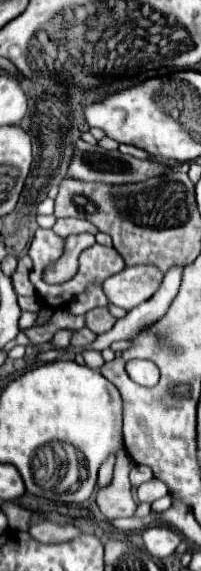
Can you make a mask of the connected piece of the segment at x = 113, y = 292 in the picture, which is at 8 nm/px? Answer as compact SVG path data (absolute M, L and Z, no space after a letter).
M140 264L110 276L102 288L114 306L132 310L158 292L162 278L164 274L160 268L152 268L152 264Z

